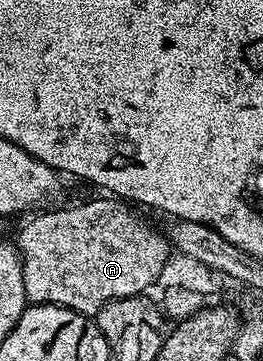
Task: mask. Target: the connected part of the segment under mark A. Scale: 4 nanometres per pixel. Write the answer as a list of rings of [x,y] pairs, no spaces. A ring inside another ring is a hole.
[[[102,195],[99,201],[86,201],[71,209],[54,209],[51,213],[39,212],[34,215],[39,217],[31,216],[31,221],[19,231],[16,238],[18,254],[22,256],[27,302],[59,305],[77,313],[97,315],[109,301],[145,294],[146,288],[159,280],[161,269],[172,256],[172,246],[166,240],[165,232],[158,230],[157,233],[133,211],[135,212],[127,202]]]

